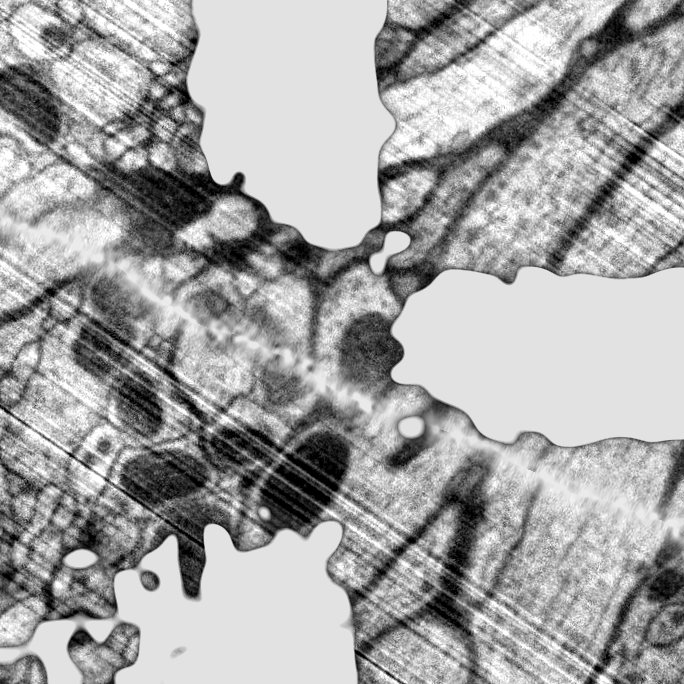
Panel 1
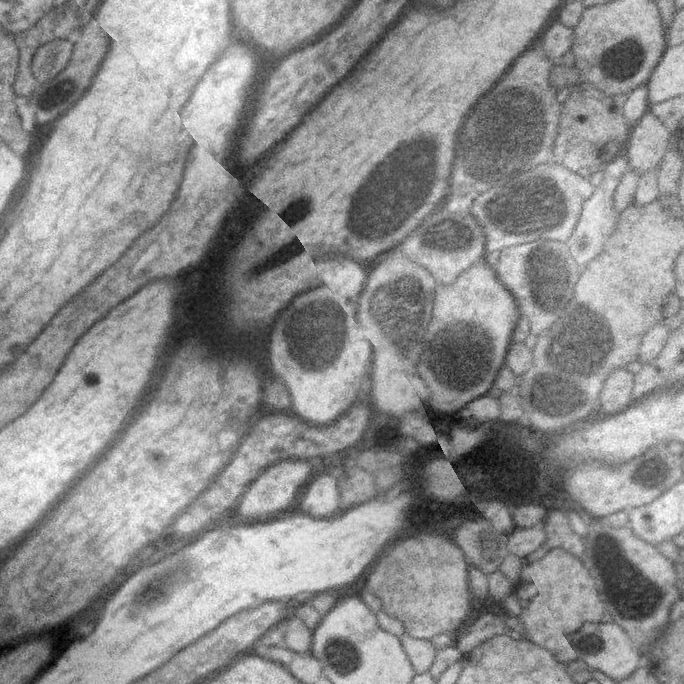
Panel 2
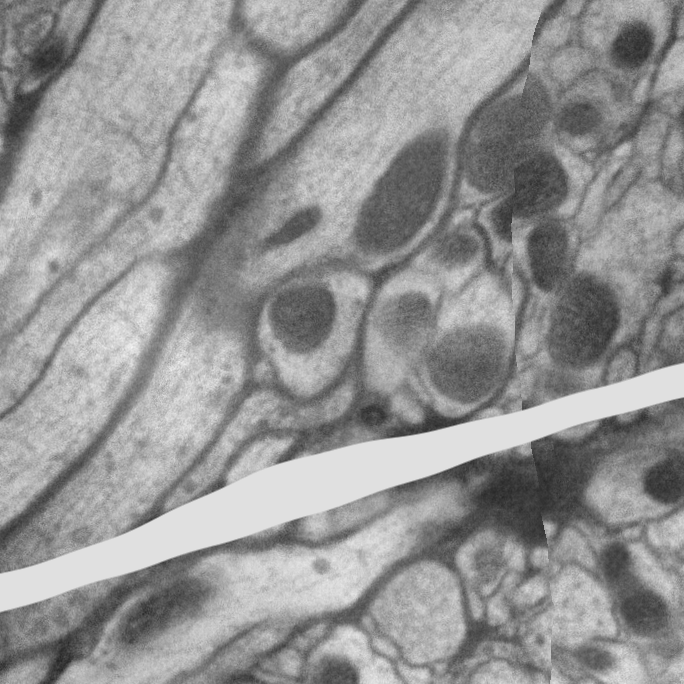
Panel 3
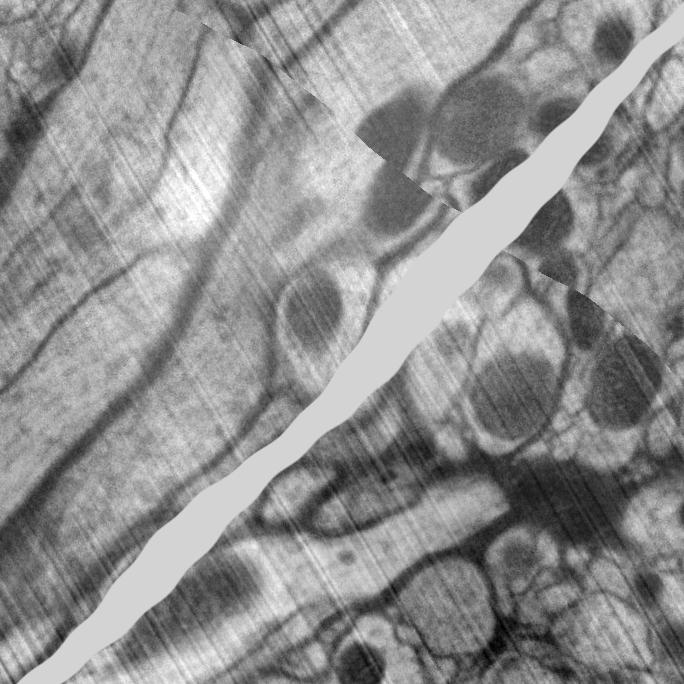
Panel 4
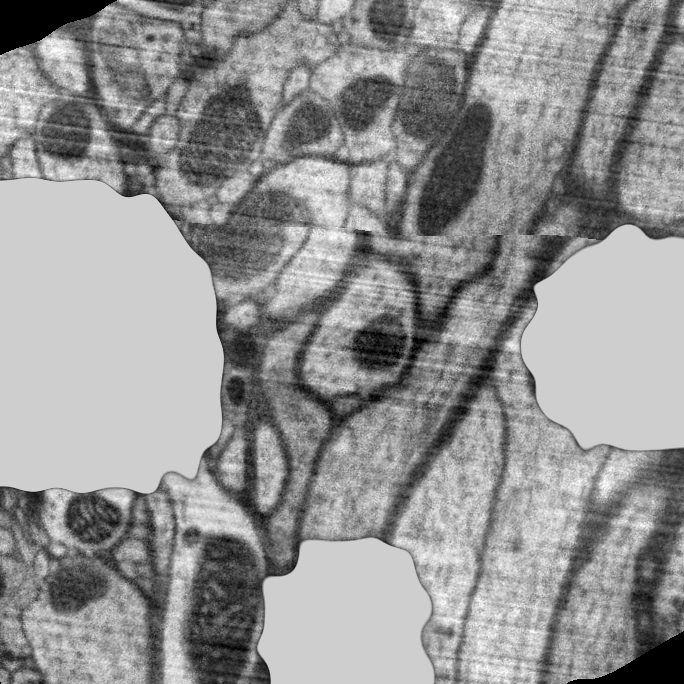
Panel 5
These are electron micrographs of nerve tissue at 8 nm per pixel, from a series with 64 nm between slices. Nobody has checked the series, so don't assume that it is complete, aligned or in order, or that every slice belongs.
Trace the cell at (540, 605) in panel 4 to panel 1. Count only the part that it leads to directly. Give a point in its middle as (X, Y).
(137, 135)

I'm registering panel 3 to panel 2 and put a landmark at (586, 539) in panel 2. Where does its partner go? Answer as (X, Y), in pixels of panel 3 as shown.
(601, 555)

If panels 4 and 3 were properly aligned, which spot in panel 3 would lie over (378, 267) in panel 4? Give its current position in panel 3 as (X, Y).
(376, 276)

